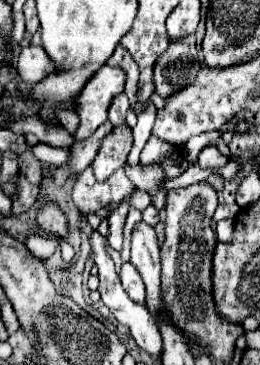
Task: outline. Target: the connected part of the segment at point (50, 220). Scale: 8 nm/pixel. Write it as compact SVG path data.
M45 202L45 206L39 210L37 222L45 232L53 232L57 236L67 236L69 232L65 214L55 204L49 204L49 202Z

